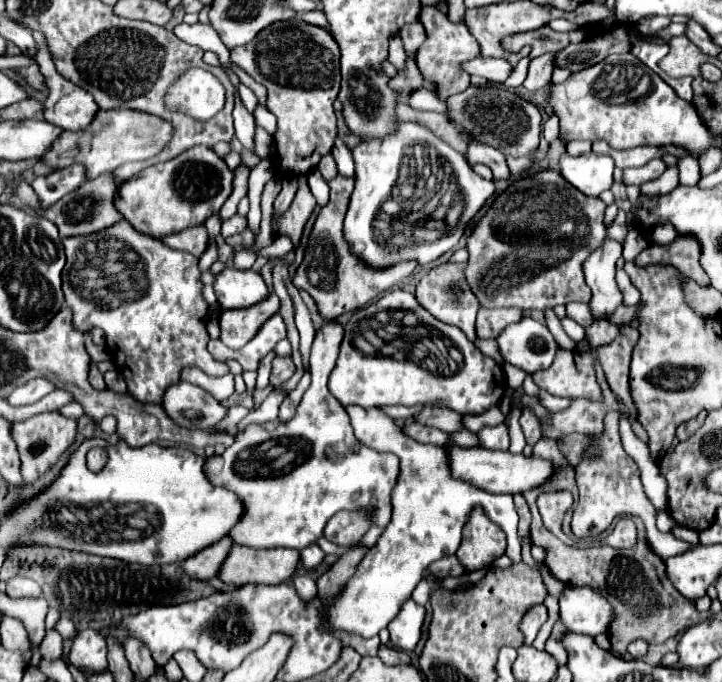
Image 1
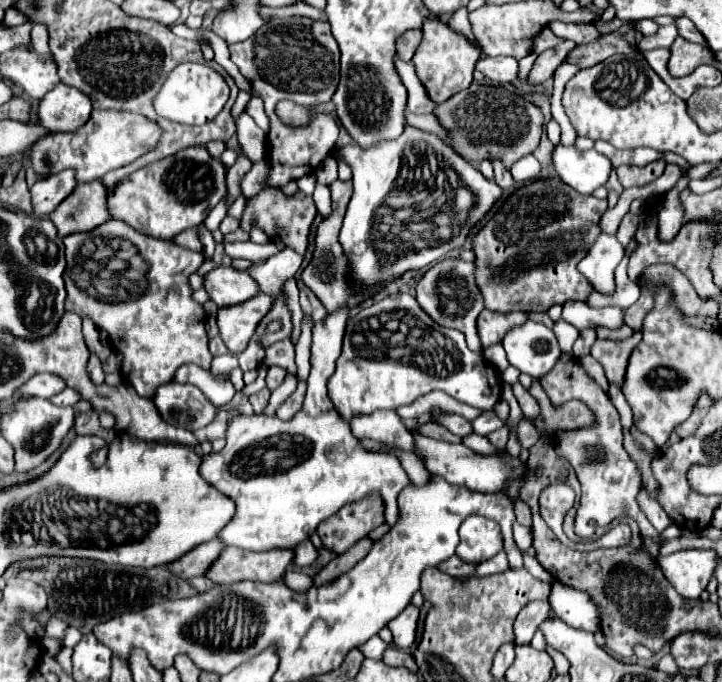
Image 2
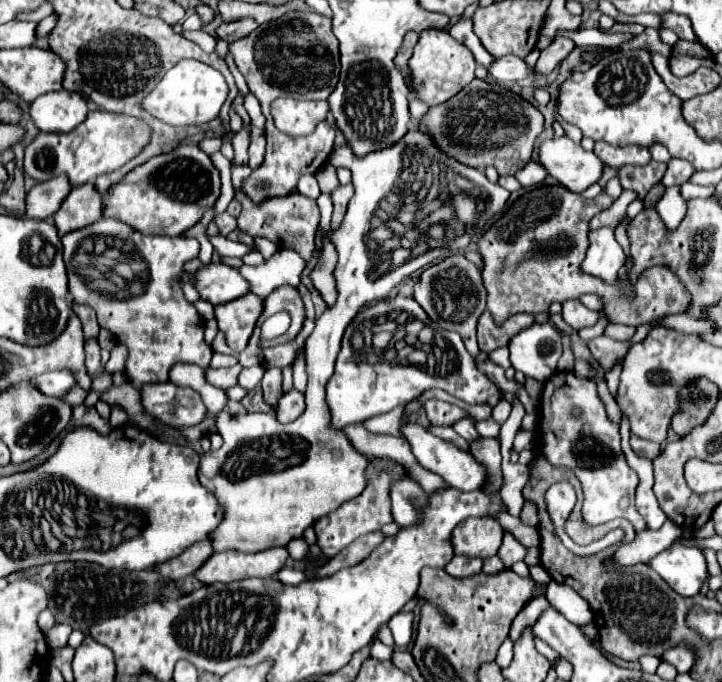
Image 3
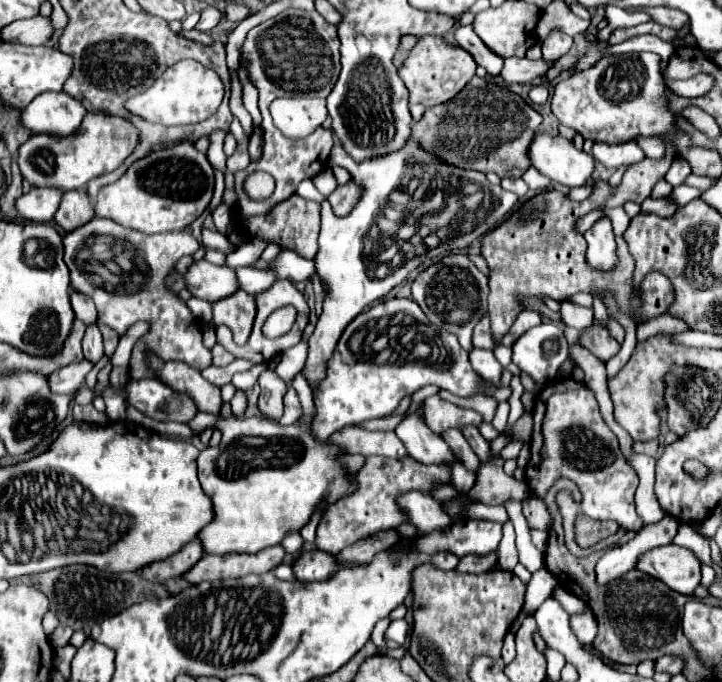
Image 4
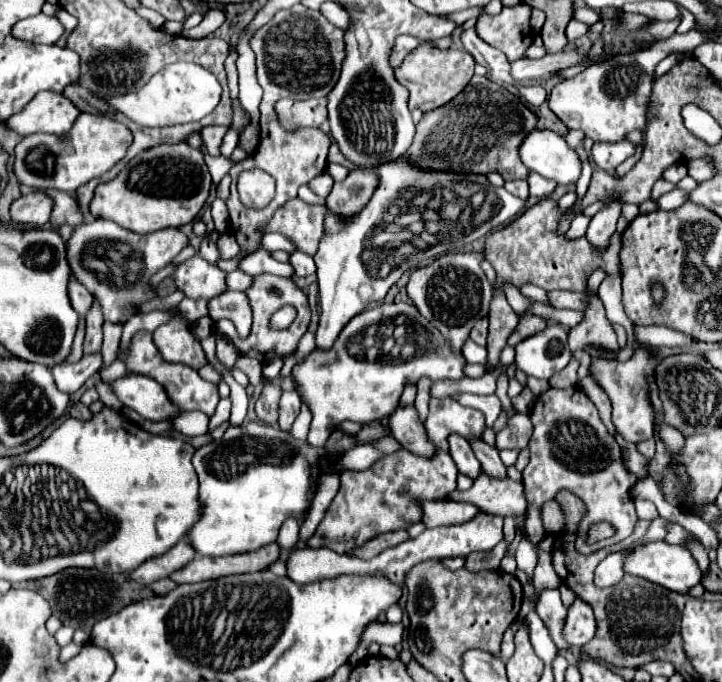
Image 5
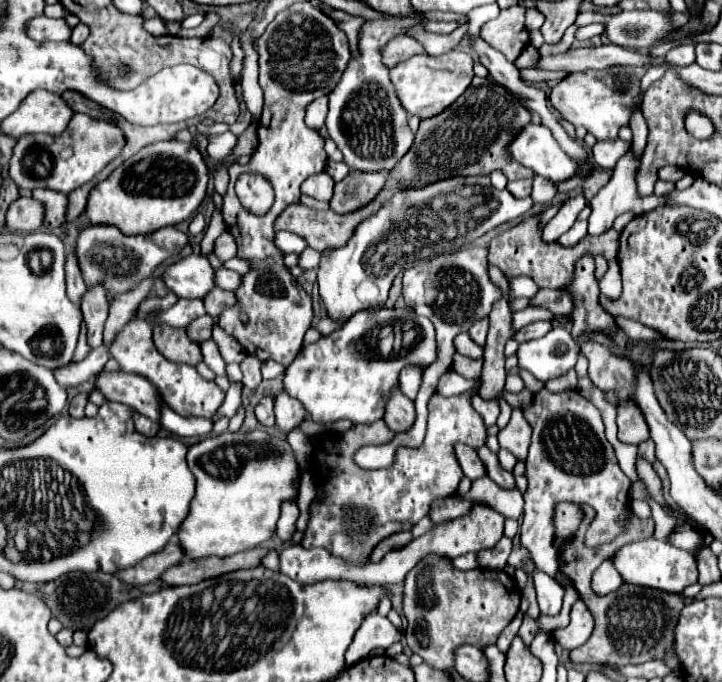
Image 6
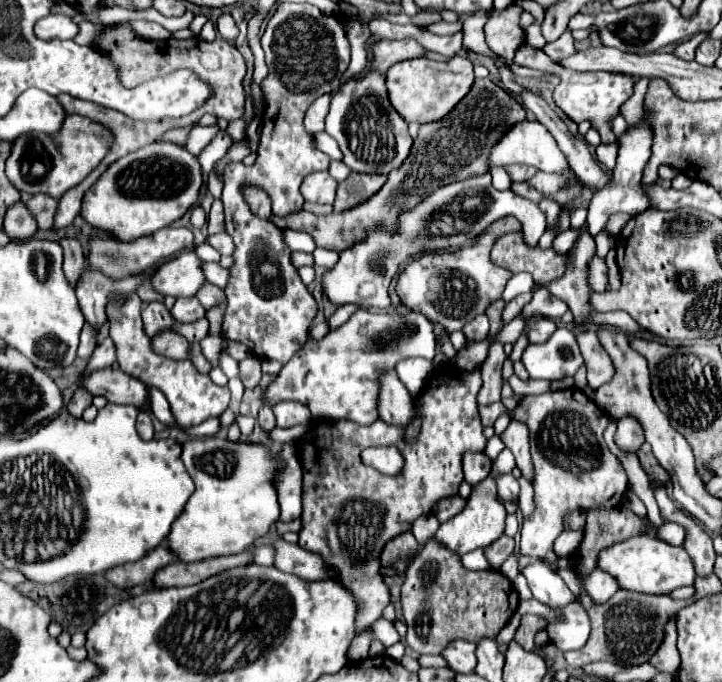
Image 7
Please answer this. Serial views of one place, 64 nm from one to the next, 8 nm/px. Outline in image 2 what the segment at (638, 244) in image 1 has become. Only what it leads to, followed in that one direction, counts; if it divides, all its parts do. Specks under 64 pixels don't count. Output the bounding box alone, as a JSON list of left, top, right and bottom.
[588,240,641,308]

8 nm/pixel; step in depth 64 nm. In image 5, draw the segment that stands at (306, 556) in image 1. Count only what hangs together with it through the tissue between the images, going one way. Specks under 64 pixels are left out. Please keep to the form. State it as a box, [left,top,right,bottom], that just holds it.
[278,518,298,550]

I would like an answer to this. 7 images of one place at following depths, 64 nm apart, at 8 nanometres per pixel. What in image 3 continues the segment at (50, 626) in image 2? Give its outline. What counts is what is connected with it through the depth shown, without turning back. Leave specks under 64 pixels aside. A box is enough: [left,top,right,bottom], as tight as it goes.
[46,624,72,650]

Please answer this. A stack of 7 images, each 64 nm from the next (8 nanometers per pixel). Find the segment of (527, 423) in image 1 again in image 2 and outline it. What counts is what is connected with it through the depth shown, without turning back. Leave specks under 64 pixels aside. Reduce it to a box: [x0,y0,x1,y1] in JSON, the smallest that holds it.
[518,418,540,448]

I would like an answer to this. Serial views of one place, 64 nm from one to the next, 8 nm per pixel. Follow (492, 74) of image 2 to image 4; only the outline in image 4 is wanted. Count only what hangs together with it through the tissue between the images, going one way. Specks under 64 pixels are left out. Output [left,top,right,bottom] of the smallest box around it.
[500,58,552,84]

